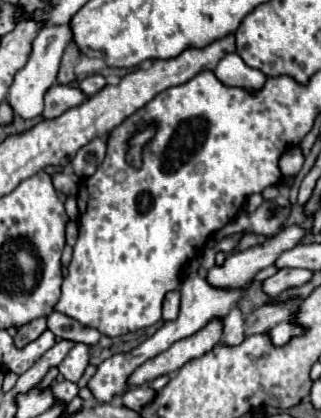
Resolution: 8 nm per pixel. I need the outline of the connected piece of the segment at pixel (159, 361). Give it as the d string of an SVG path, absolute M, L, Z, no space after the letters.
M210 321L210 325L206 325L206 329L200 329L198 333L176 341L168 351L148 359L146 363L142 363L126 381L128 387L140 387L146 385L148 381L154 381L162 375L174 373L178 371L182 365L186 365L188 361L202 357L204 353L208 353L216 343L220 343L222 337L222 321Z

